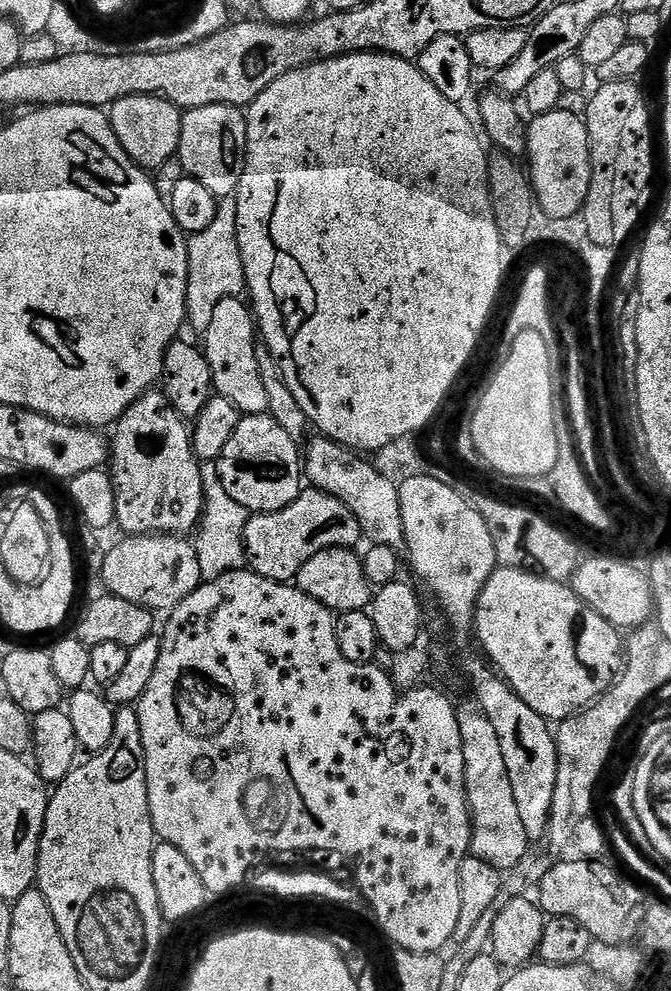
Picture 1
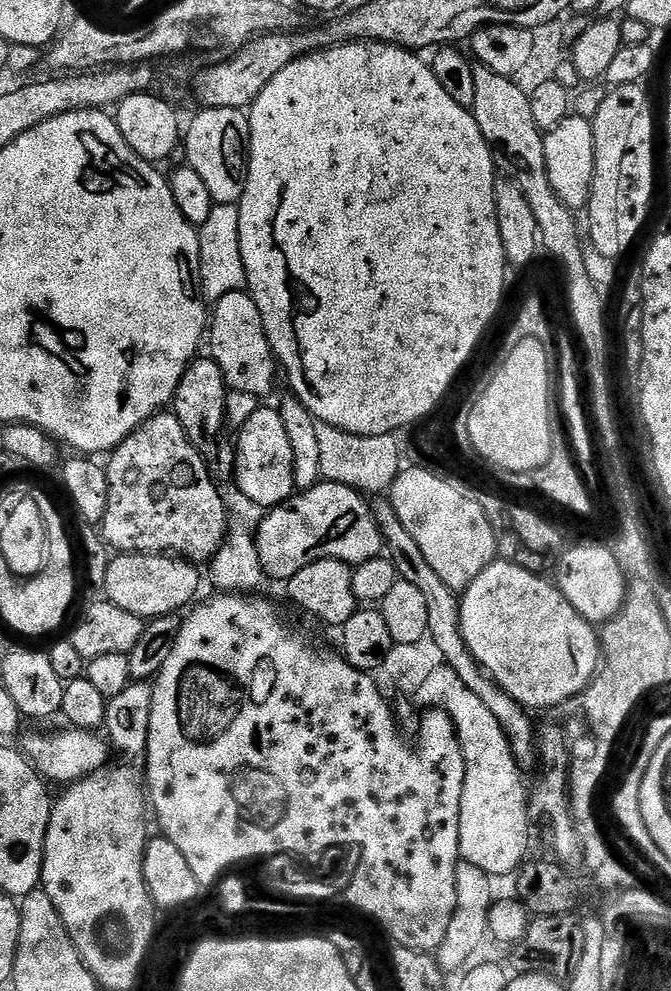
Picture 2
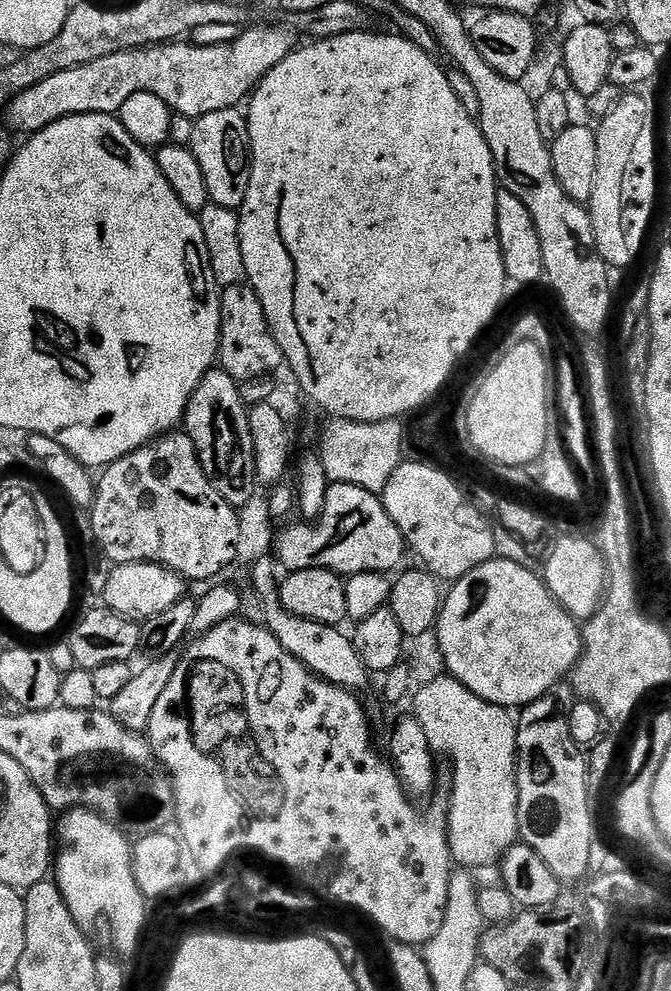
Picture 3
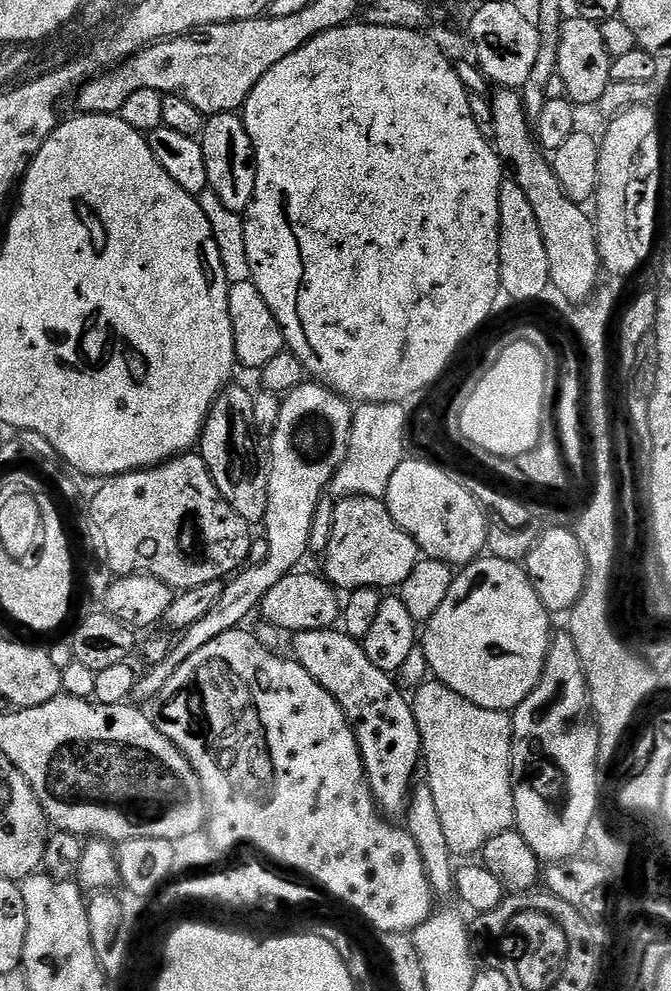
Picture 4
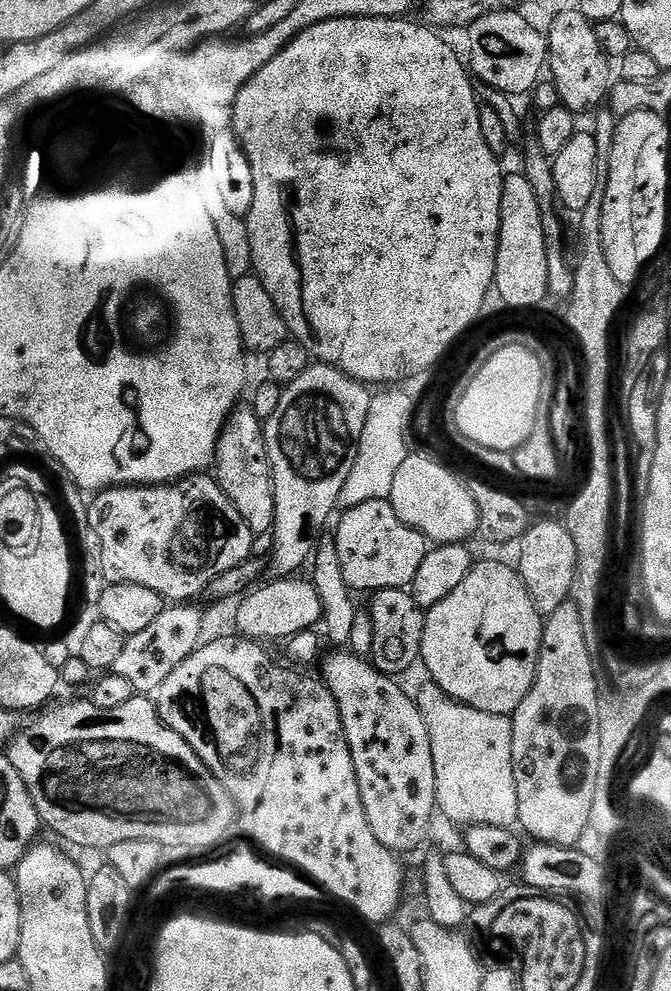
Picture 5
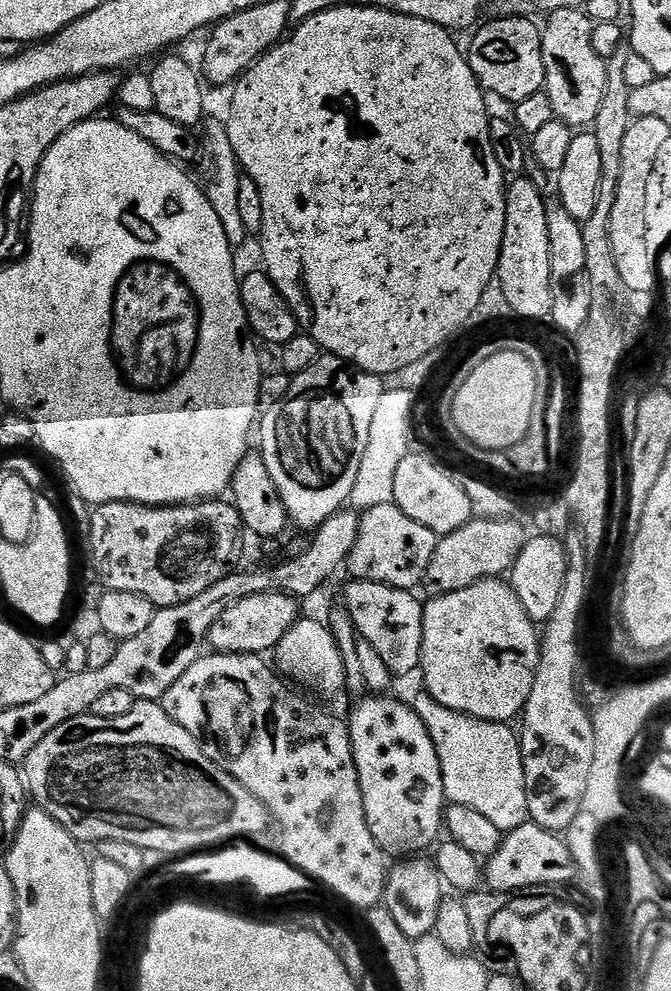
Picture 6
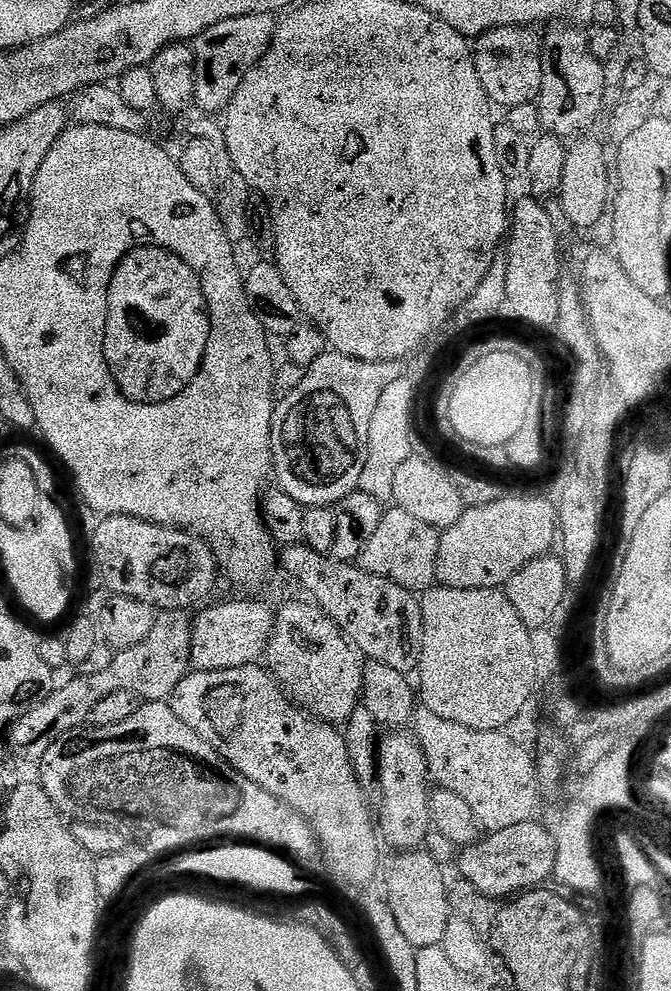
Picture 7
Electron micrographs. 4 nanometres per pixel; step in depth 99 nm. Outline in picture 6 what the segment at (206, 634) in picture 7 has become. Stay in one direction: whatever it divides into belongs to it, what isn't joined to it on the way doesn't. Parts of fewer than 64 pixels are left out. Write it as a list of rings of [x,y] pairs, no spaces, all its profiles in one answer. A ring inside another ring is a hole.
[[[281,592],[254,594],[250,598],[242,598],[242,602],[234,602],[218,622],[208,631],[207,643],[213,644],[216,652],[243,652],[245,654],[271,653],[282,642],[282,638],[301,619],[302,612],[297,597],[287,596]]]

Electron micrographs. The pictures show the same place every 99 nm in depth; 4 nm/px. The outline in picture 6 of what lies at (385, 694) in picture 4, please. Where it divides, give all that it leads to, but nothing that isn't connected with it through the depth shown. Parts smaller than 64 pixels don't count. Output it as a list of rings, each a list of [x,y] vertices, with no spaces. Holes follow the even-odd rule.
[[[382,694],[366,696],[354,706],[348,725],[370,832],[387,857],[410,858],[425,853],[424,850],[429,847],[430,850],[439,841],[446,811],[445,784],[437,748],[421,716],[411,705],[406,706],[390,697]]]

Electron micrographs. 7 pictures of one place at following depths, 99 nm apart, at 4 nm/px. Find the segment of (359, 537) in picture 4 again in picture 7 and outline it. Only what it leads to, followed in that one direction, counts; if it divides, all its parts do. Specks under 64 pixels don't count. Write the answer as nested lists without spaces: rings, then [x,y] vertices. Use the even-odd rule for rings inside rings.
[[[389,507],[374,538],[366,542],[366,550],[362,550],[358,567],[378,578],[394,582],[408,592],[423,594],[436,584],[440,537],[441,533],[434,526],[426,526],[426,522],[406,514],[406,510]]]

